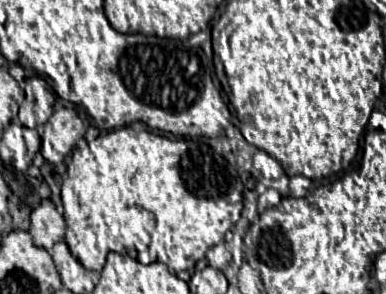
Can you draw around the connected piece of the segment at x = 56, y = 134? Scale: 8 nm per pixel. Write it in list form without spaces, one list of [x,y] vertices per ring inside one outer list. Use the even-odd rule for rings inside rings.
[[[56,106],[52,118],[42,130],[42,156],[50,164],[60,164],[76,142],[84,136],[86,128],[74,108]]]

